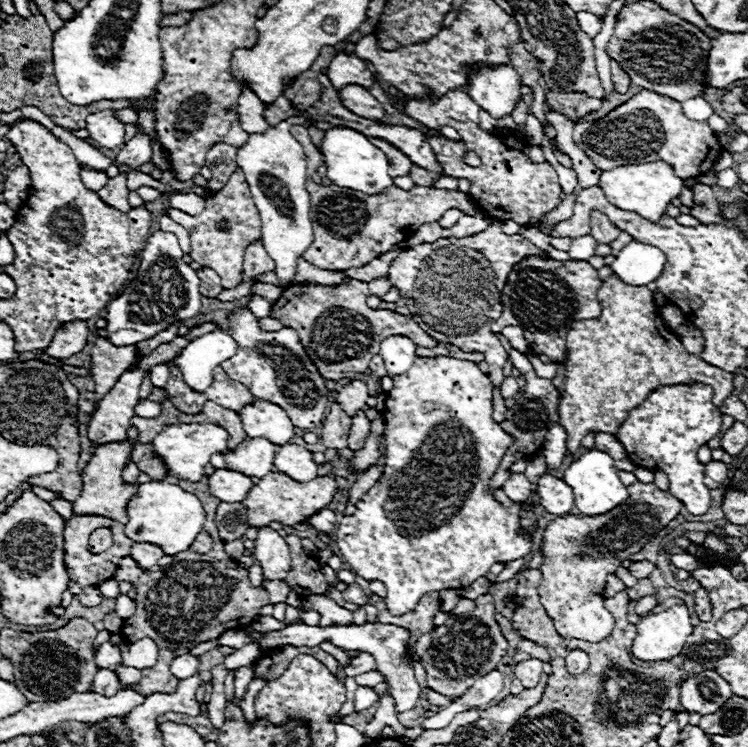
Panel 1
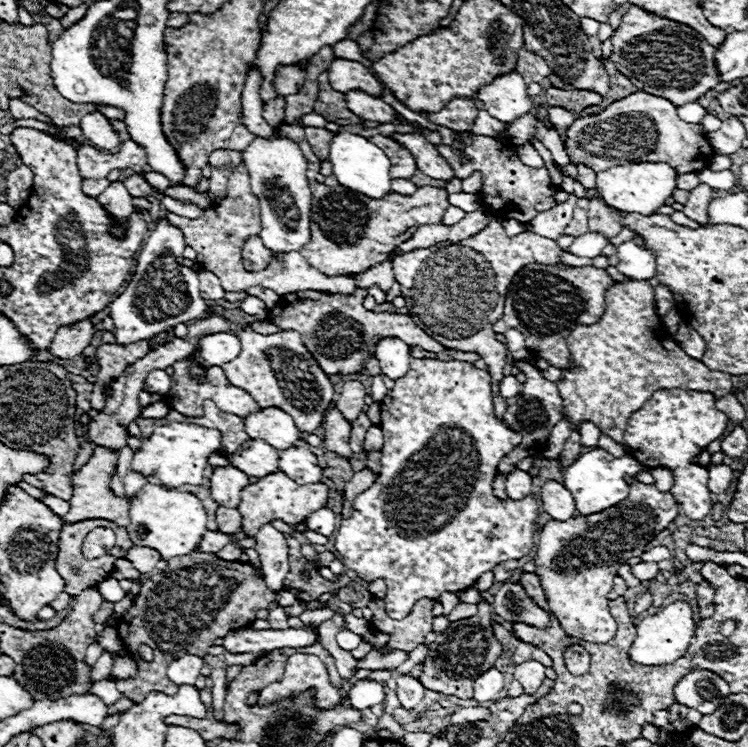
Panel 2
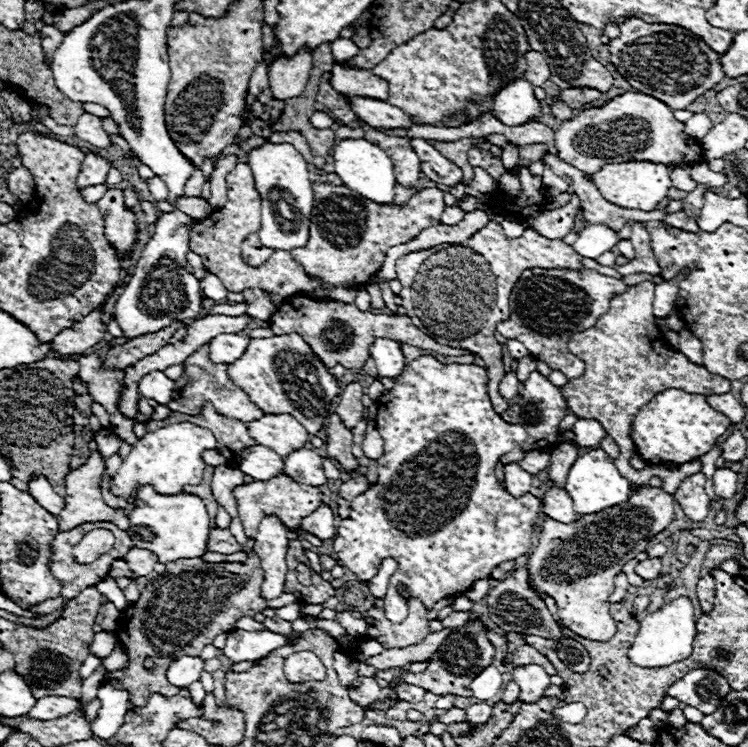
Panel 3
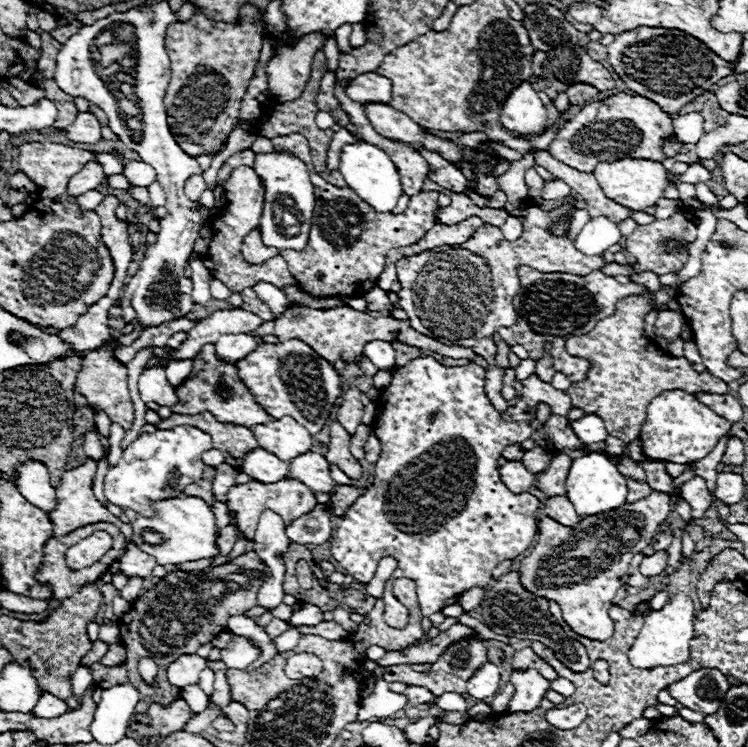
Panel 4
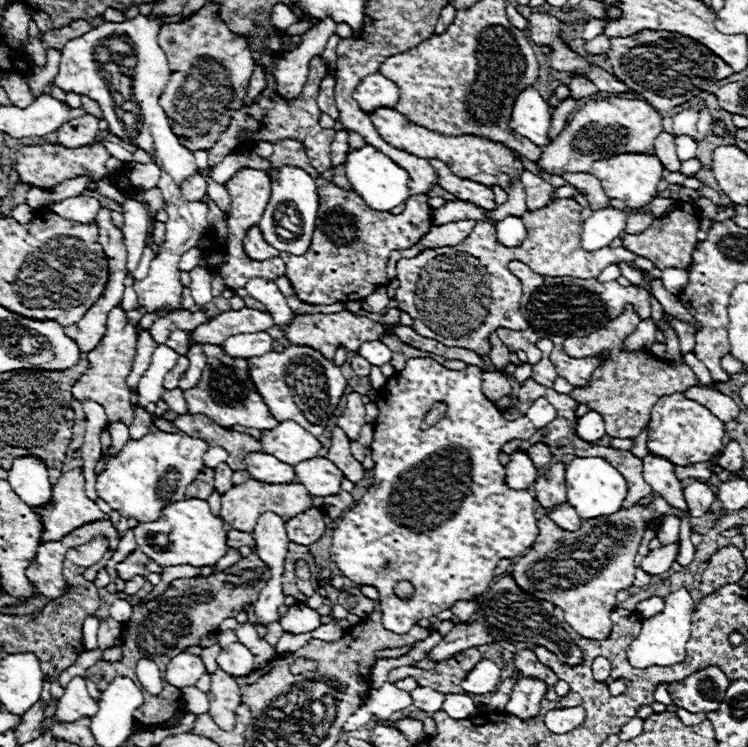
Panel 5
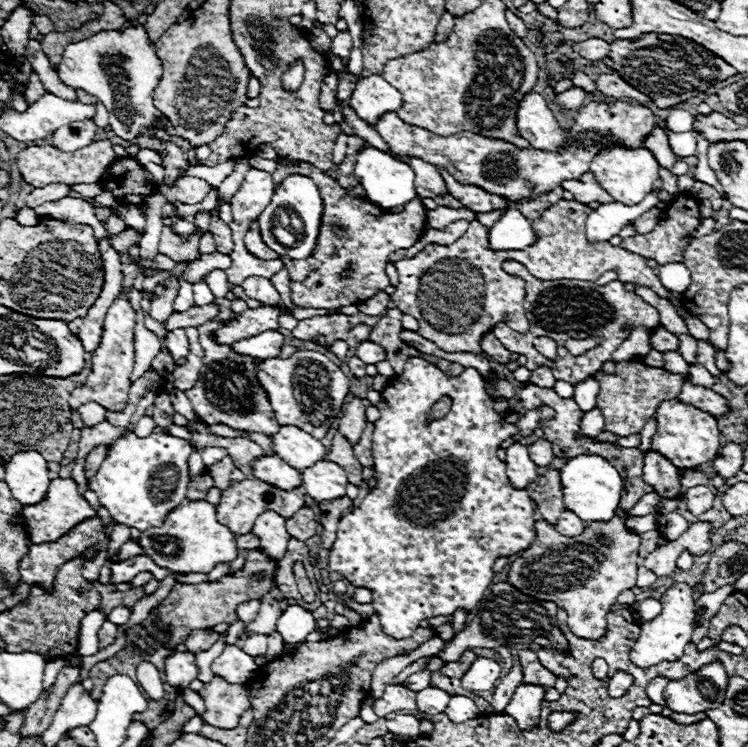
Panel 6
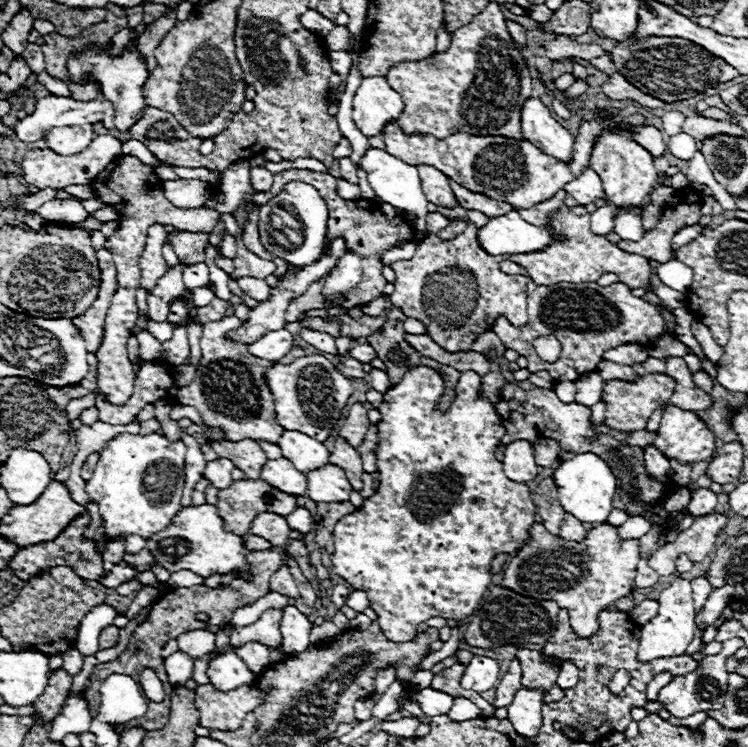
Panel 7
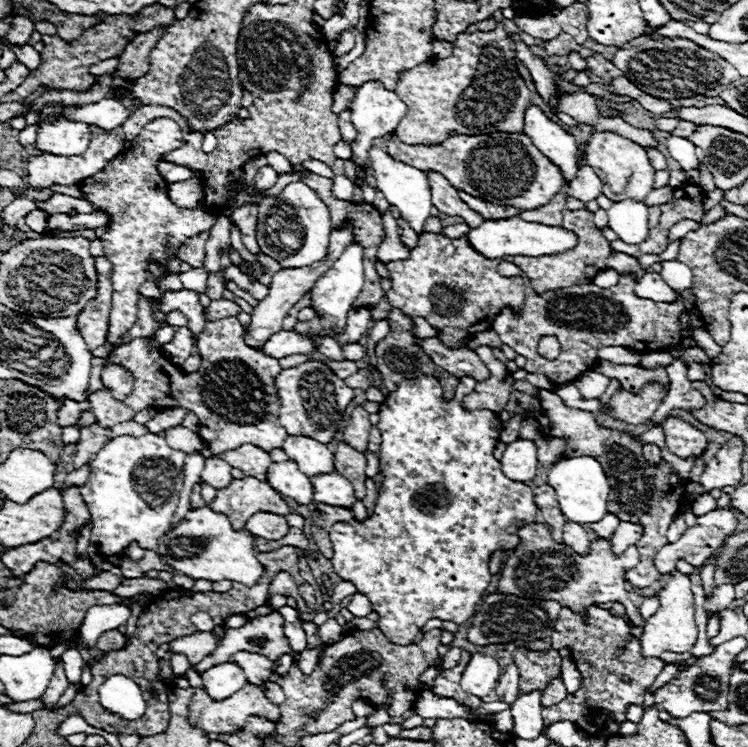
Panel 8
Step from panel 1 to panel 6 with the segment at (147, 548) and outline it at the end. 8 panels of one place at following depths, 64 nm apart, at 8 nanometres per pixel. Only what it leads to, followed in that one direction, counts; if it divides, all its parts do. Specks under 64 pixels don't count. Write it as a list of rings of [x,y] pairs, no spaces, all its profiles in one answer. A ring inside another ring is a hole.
[[[140,554],[140,556],[134,556],[130,560],[124,560],[124,562],[118,562],[112,566],[112,584],[130,582],[140,572],[150,572],[158,580],[164,580],[168,576],[168,570],[156,566],[148,556]]]

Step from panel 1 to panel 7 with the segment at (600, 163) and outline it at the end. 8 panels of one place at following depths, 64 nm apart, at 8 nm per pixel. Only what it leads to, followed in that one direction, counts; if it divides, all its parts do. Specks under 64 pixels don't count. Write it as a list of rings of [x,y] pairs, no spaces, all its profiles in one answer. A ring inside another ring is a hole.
[[[608,110],[608,112],[598,112],[592,120],[584,120],[582,126],[578,128],[576,152],[570,162],[562,162],[562,160],[556,160],[556,158],[544,154],[542,150],[532,146],[528,140],[512,142],[512,138],[500,138],[500,136],[480,138],[480,136],[472,136],[472,134],[452,134],[444,140],[438,140],[428,134],[406,136],[396,120],[390,120],[384,126],[382,136],[384,136],[384,144],[386,144],[384,150],[388,150],[388,154],[392,154],[412,166],[416,166],[416,164],[436,166],[440,172],[444,172],[454,182],[458,182],[460,186],[464,186],[472,192],[486,194],[490,198],[508,202],[510,206],[516,206],[516,208],[528,208],[528,206],[534,206],[536,202],[544,202],[544,200],[552,198],[560,188],[564,188],[566,182],[578,178],[582,174],[582,170],[588,168],[588,164],[590,164],[590,156],[592,156],[596,138],[600,134],[608,132],[610,126],[622,126],[624,130],[636,130],[636,128],[644,126],[644,116],[632,114],[626,120],[618,122],[612,118],[612,110]]]

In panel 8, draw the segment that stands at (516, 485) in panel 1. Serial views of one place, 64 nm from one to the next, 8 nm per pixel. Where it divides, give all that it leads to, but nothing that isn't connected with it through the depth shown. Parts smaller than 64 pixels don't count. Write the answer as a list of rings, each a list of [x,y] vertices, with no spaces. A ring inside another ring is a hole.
[[[516,440],[506,446],[502,456],[502,472],[516,482],[526,482],[536,476],[538,458],[536,444],[530,440]]]

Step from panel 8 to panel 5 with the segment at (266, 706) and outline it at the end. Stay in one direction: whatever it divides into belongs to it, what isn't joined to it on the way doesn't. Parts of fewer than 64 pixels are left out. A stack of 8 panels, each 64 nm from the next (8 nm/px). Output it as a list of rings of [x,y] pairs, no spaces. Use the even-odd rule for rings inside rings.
[[[216,670],[212,674],[212,690],[208,694],[210,702],[210,714],[214,722],[222,730],[230,731],[235,728],[234,708],[240,704],[240,692],[236,688],[236,682],[222,670]]]

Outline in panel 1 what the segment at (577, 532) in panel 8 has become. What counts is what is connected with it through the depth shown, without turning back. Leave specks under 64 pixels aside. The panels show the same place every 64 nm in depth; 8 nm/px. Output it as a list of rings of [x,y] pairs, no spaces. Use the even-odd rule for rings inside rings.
[[[540,474],[538,476],[536,494],[538,494],[540,504],[550,514],[566,516],[574,508],[574,496],[572,496],[570,486],[564,480],[560,480],[560,478],[552,476],[552,474]]]

